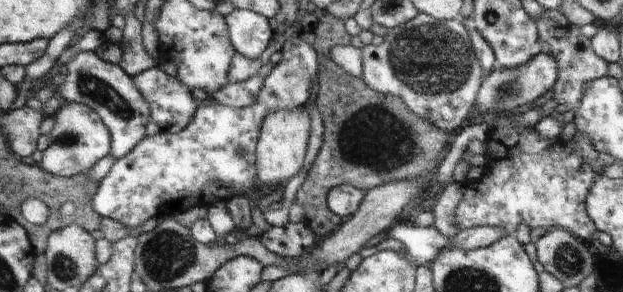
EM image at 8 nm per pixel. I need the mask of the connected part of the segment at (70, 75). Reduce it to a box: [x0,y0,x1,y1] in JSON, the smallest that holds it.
[59,51,152,160]

